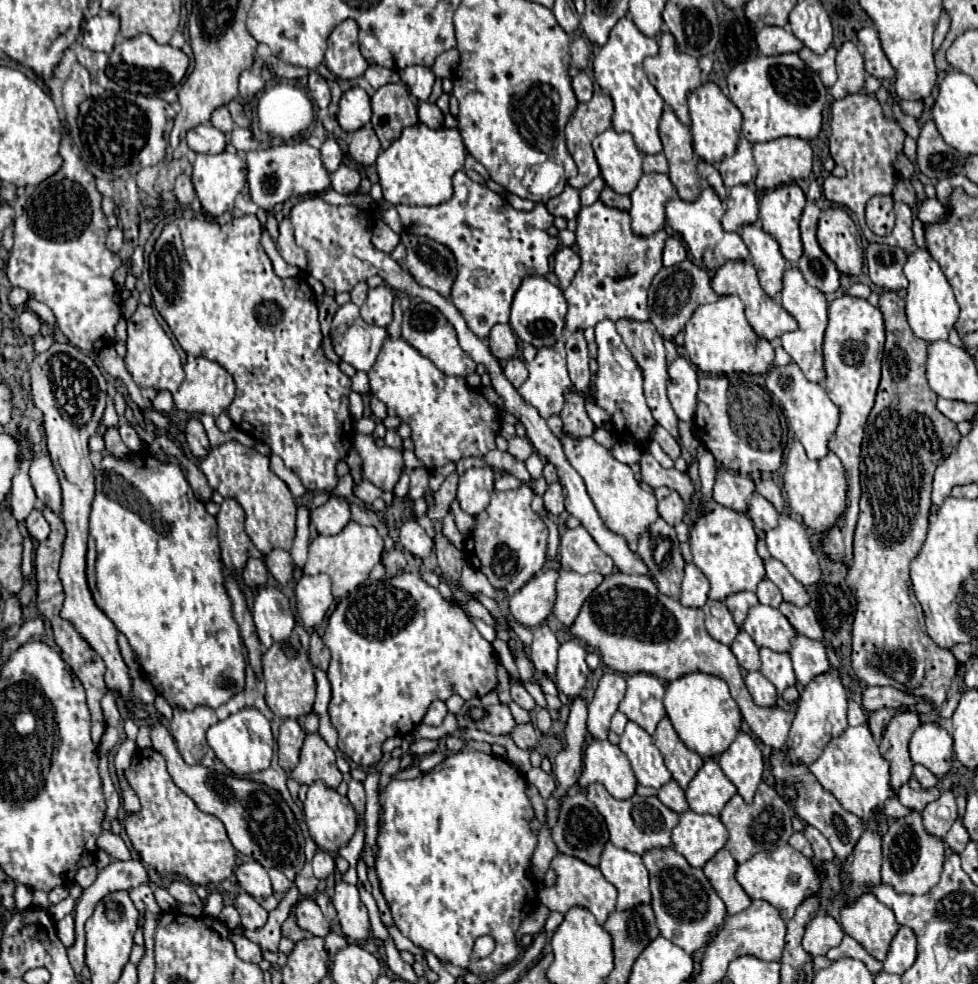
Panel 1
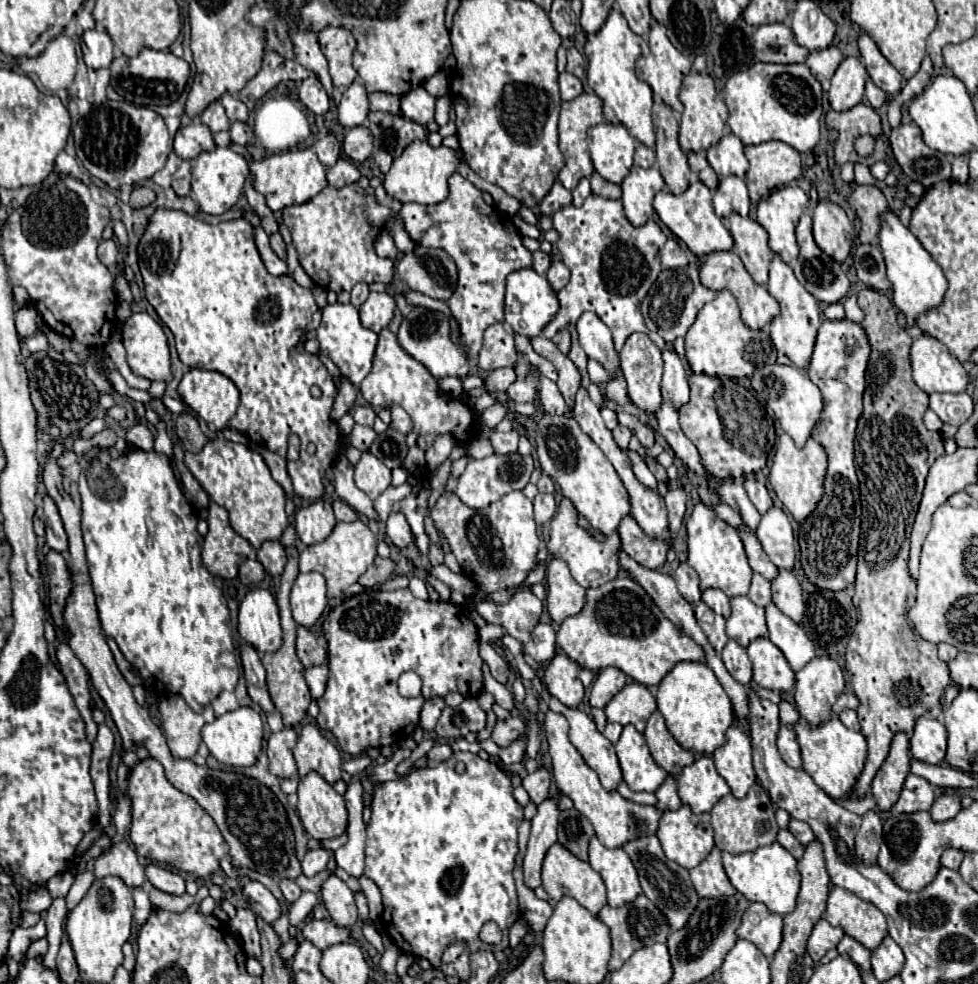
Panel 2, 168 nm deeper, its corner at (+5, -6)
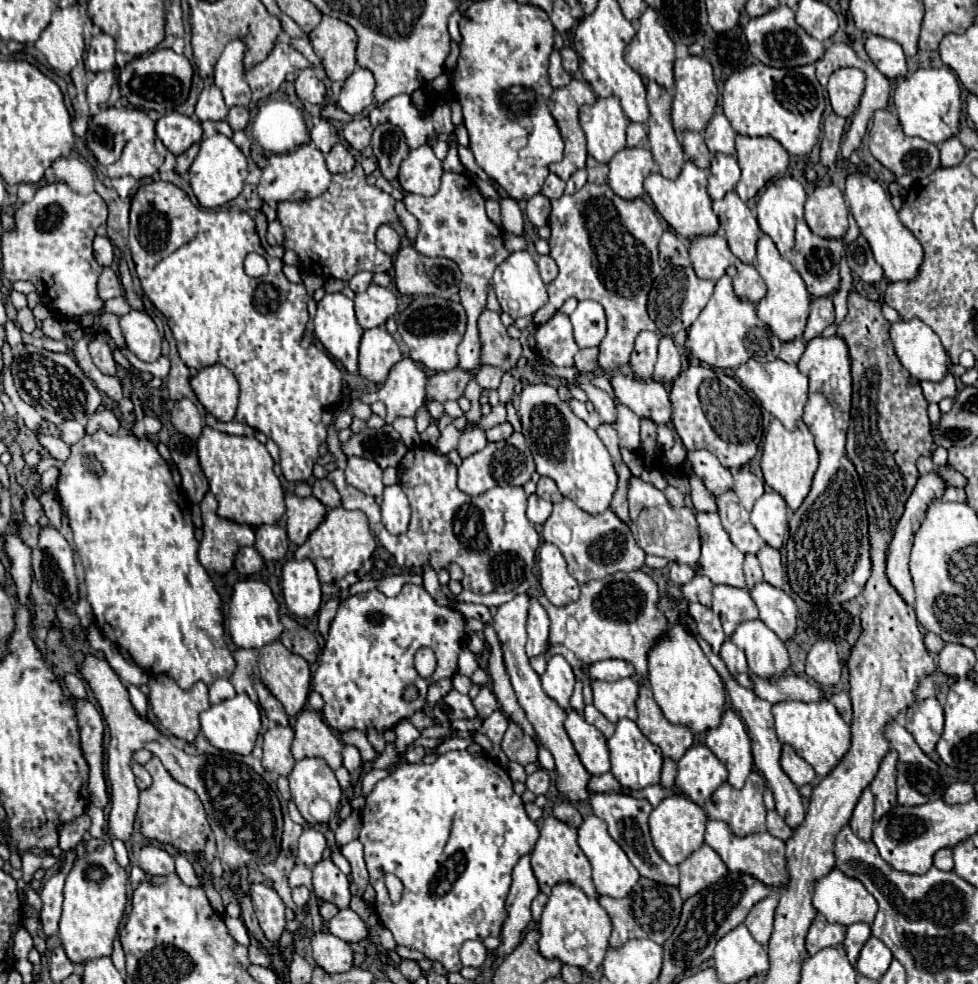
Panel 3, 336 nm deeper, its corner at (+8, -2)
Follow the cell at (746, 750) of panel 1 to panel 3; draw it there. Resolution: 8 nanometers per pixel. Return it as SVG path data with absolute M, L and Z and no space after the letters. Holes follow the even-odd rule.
M734 709L722 713L722 723L706 731L706 745L726 765L728 783L740 789L752 771L752 747L744 721Z

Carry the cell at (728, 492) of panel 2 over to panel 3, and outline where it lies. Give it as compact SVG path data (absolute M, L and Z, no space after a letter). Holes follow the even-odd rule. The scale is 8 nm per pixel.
M698 449L698 451L688 451L688 461L692 463L694 473L702 479L702 483L706 485L706 489L714 495L732 489L734 479L730 475L730 471L726 467L720 465L720 461L716 459L716 455L712 455L710 451Z

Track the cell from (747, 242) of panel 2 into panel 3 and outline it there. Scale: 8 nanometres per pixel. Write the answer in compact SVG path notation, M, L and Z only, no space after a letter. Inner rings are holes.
M730 191L724 195L724 199L714 201L712 209L720 219L720 227L726 231L730 251L740 261L754 263L760 227L748 205L736 195L736 191Z

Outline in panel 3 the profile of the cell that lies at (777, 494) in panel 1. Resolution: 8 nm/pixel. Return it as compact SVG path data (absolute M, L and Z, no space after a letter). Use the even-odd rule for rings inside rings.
M744 465L740 471L734 473L734 491L740 497L740 503L750 511L754 501L764 493L764 479Z

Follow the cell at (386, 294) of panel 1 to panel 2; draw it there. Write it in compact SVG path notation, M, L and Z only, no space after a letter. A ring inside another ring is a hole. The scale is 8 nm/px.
M369 293L367 301L359 307L363 327L379 333L389 325L395 311L395 299L389 293Z

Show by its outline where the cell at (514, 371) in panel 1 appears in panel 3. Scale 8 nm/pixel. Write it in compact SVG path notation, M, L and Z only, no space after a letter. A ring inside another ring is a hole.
M492 365L480 367L480 371L478 371L476 377L474 377L474 381L476 381L482 389L498 389L500 379L502 379L502 371L500 371L498 367L492 367Z

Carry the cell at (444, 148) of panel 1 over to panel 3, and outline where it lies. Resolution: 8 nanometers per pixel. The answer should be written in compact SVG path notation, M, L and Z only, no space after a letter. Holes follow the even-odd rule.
M420 145L410 151L406 161L402 161L398 181L404 191L430 197L438 193L442 173L442 161L436 159L432 147Z

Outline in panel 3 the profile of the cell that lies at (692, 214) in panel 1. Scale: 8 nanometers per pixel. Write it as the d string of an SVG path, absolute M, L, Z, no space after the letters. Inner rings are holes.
M686 161L676 179L666 179L660 173L650 173L644 181L644 189L650 195L656 211L666 219L666 223L682 237L696 239L698 235L712 235L720 229L718 217L712 211L712 199L706 193L708 171L696 167L692 161Z

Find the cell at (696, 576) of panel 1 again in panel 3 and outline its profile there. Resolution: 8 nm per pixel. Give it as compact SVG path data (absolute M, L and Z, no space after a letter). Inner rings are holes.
M670 563L668 577L676 585L686 585L694 577L694 571L688 565L682 565L682 563Z

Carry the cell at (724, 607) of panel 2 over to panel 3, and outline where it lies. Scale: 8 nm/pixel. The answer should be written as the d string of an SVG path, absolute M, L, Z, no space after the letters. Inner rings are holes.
M694 575L692 583L686 583L682 587L682 597L688 603L702 603L702 605L710 605L712 603L712 587L714 583L704 577L704 575Z

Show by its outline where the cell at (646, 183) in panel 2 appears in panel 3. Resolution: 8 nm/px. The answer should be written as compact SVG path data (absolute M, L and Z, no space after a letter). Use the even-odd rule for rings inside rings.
M624 147L610 159L608 167L608 185L612 187L612 191L624 199L636 199L644 195L642 183L650 175L654 159L650 149Z

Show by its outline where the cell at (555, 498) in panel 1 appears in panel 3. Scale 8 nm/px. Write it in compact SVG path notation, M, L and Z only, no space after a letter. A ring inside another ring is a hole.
M536 493L528 497L528 519L534 523L534 525L542 525L552 513L552 501L546 501L542 497L538 497Z

